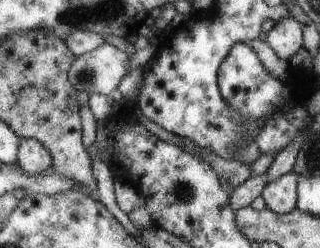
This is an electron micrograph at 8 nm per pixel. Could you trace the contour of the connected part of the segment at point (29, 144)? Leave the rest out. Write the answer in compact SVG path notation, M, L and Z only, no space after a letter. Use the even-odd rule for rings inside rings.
M23 139L18 151L17 168L29 175L46 173L53 168L52 153L39 140Z

